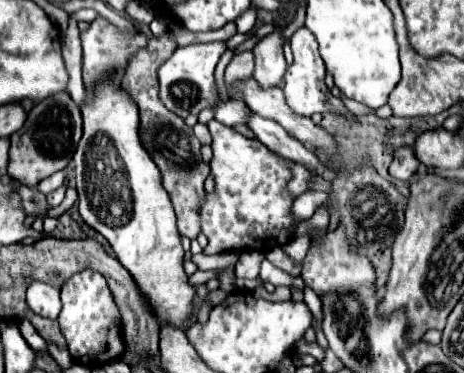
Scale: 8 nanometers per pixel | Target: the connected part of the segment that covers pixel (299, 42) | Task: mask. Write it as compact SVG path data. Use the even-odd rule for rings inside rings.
M304 26L298 28L292 38L290 38L290 44L292 44L292 54L294 54L294 62L292 66L288 66L286 70L286 76L284 76L284 98L286 98L286 104L290 106L290 110L298 116L304 116L304 118L310 118L312 114L316 112L338 112L338 114L346 114L350 116L350 112L344 108L342 100L340 98L334 98L330 92L328 92L328 86L324 84L324 74L326 74L326 68L324 68L324 62L318 54L318 44L316 44L316 38L314 34L310 34L310 30L306 30Z

